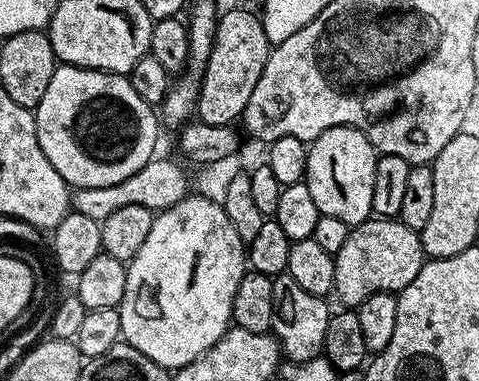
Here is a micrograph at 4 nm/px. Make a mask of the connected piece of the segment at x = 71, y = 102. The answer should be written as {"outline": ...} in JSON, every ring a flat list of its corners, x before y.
{"outline":[[55,66,48,90,40,97,37,107,33,108,36,121,36,137,44,157,64,177,71,188,99,187,116,185,132,173,144,169,144,165,155,158,154,146,158,143,160,119,155,108,132,89,125,75,113,75,110,71,91,71,88,67]]}

